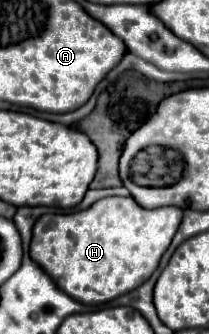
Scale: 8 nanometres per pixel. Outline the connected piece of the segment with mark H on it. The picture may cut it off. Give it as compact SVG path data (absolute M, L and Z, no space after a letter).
M104 197L84 211L48 213L42 215L34 225L30 257L72 299L84 305L102 305L136 289L146 279L150 279L174 237L174 229L178 229L178 225L182 223L182 213L184 211L178 207L144 209L132 197Z

